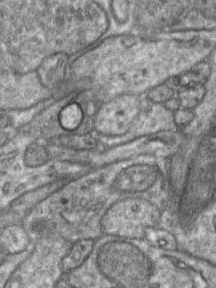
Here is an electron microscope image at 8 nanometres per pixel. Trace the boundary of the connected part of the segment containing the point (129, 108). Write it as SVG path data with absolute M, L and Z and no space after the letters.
M123 94L101 103L94 117L96 134L118 136L128 131L140 111L140 98Z

